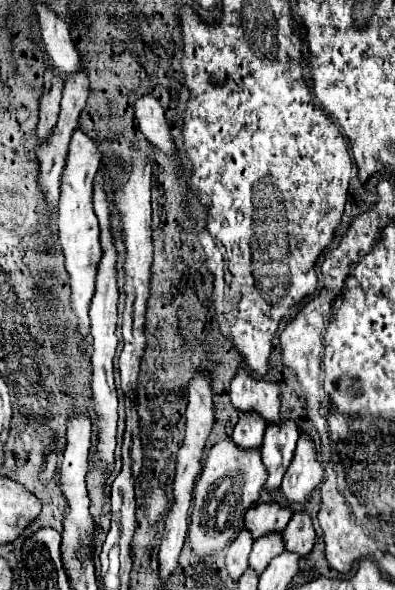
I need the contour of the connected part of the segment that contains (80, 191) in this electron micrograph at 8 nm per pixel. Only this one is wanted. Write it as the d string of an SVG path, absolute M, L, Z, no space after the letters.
M75 129L71 135L65 169L61 175L61 197L57 205L57 225L59 225L59 241L65 253L65 265L71 275L71 299L73 309L79 317L79 329L87 337L89 333L89 303L95 291L95 273L97 263L101 259L101 245L99 245L99 225L97 217L93 213L93 179L101 165L101 151L97 149L97 143L83 133L81 129Z

